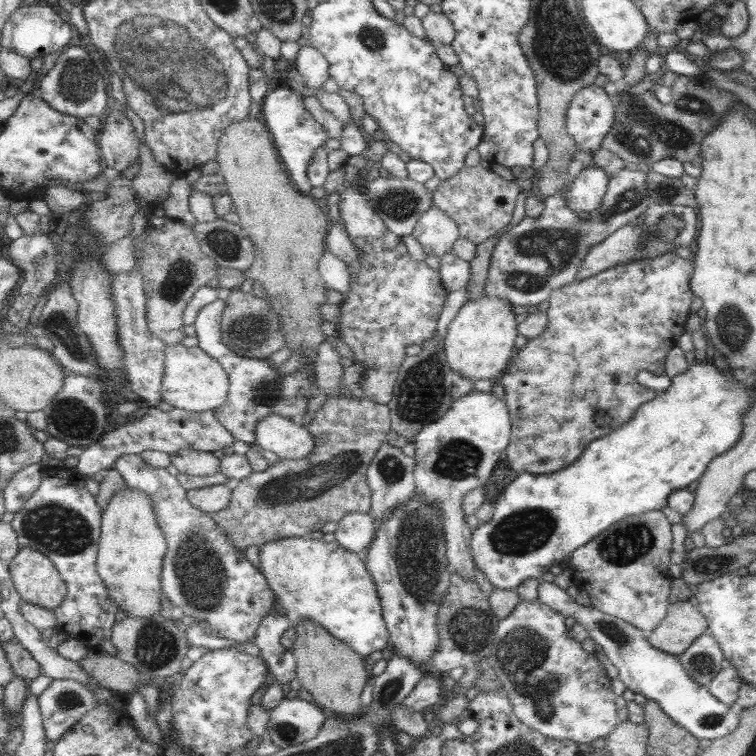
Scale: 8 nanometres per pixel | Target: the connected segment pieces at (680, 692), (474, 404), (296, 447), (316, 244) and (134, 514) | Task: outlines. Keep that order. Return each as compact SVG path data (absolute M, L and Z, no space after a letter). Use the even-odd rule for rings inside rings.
M540 581L536 588L537 599L552 607L563 618L569 617L581 624L588 637L618 670L618 678L627 689L640 694L659 705L659 708L681 728L689 731L693 738L713 740L724 737L738 726L738 713L733 706L719 702L706 687L695 682L683 670L676 657L651 647L646 634L620 618L605 614L592 606L583 606L573 591L563 590L554 583Z
M476 390L457 401L453 400L443 417L425 426L413 438L417 493L423 502L435 506L443 514L450 568L466 580L475 578L476 562L472 555L474 529L469 526L466 518L465 496L475 489L485 487L494 475L496 478L513 479L517 476L507 466L503 455L509 438L510 420L504 402L492 393L485 394Z
M271 415L257 423L257 446L263 450L271 451L281 459L303 460L309 453L314 453L318 440L299 422L279 415Z
M257 117L234 122L219 141L217 173L226 181L227 193L233 199L239 224L248 232L256 247L256 259L251 268L245 271L247 276L260 284L266 293L265 298L273 304L280 320L284 321L282 331L286 334L287 347L291 352L300 346L317 352L319 346L326 347L326 334L321 330L321 304L327 303L327 284L319 274L319 260L326 253L325 238L330 231L329 220L312 196L293 188L294 184L283 174L283 166L277 160L277 149L274 140L271 140L270 128L267 128L267 124L261 124Z
M125 487L111 500L102 518L98 572L113 600L135 618L151 618L161 610L162 572L168 540L157 520L151 497L145 491Z

